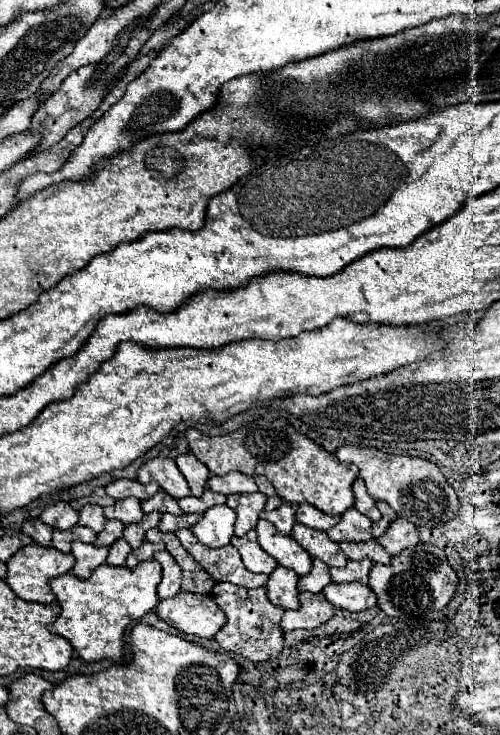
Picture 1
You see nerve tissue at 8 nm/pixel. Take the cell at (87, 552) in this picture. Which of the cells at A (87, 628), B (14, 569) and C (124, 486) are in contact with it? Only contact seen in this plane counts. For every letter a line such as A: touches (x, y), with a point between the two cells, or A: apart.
A: touches (90, 575)
B: touches (74, 561)
C: apart

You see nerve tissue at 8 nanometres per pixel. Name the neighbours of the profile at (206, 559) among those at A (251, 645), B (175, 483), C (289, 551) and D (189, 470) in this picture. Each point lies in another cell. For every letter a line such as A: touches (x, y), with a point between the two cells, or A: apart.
A: touches (240, 585)
B: apart
C: apart
D: apart

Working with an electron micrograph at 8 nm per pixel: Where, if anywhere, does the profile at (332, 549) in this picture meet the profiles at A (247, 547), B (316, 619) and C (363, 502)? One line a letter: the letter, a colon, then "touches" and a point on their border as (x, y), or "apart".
A: apart
B: apart
C: apart

